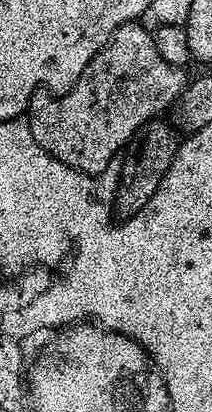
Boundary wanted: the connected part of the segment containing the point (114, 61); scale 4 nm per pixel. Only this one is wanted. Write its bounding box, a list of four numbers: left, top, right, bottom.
[25,21,189,173]

